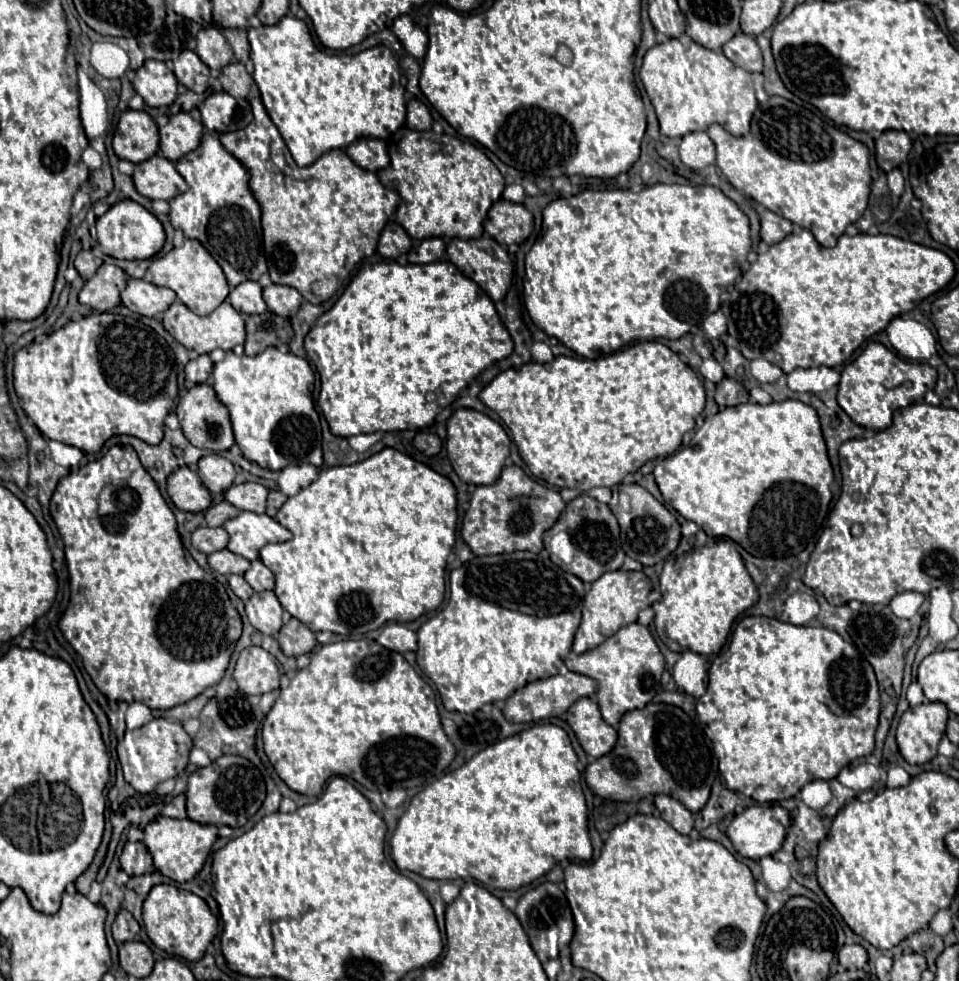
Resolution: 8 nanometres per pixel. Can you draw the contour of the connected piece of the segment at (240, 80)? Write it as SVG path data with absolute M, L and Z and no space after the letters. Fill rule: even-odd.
M233 62L233 64L225 66L219 74L219 82L221 82L223 90L227 94L231 94L233 98L247 98L251 92L251 86L253 86L253 78L241 62Z

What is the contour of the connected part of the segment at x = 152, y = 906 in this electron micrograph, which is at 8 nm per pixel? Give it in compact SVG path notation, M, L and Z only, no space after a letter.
M159 884L151 888L149 896L143 902L143 924L147 936L157 948L173 956L181 956L187 962L201 960L207 946L217 934L217 918L211 914L207 902L193 892L179 890L173 884Z

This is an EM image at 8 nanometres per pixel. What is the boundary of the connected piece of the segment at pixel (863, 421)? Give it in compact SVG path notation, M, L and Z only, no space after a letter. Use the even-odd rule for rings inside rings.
M869 342L865 350L843 368L839 380L837 404L847 412L847 416L855 424L879 432L891 426L895 410L921 402L925 392L933 390L935 382L937 382L937 370L927 362L905 360L895 352L891 352L887 346L879 342Z

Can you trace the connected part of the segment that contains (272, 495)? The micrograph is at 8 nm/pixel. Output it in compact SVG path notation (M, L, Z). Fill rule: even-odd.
M279 490L269 492L269 500L267 500L267 514L273 518L273 516L277 514L277 510L285 504L285 500L287 500L287 496L285 496L283 492L279 492Z

